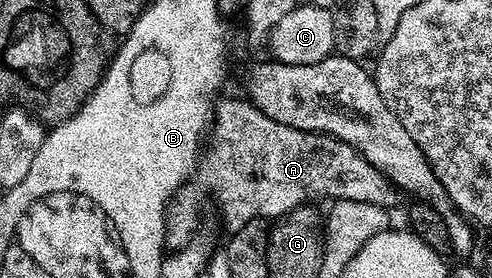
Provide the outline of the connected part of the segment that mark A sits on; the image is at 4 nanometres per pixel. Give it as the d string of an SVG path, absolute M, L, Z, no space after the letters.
M221 99L200 163L190 182L185 183L168 205L164 242L169 253L183 252L189 247L200 228L200 211L211 196L220 207L227 231L233 233L251 220L272 222L301 204L320 202L316 200L327 196L332 202L358 200L392 210L400 200L399 195L396 185L346 142L274 122L274 118L266 118L247 99Z

